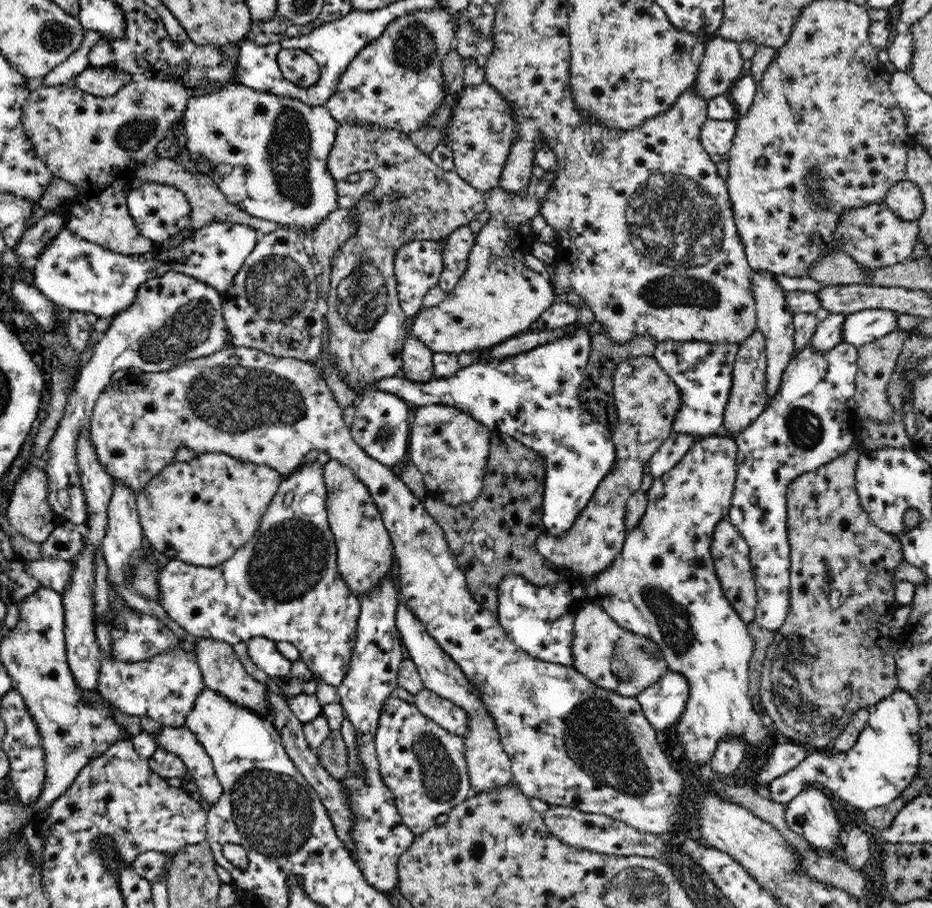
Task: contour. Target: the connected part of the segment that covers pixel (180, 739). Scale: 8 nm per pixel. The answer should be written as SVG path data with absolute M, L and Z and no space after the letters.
M162 725L157 735L152 735L158 749L172 752L186 765L187 771L198 786L198 793L205 806L218 802L223 792L222 785L215 775L212 759L200 744L196 735L186 728L172 728Z

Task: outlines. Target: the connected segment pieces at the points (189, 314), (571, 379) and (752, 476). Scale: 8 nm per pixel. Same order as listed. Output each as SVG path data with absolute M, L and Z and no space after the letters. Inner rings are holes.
M173 270L165 272L162 276L148 279L137 290L135 301L127 308L122 309L109 322L104 337L94 345L90 361L80 368L78 378L69 394L63 417L58 423L52 440L49 442L47 452L49 457L43 466L47 472L48 496L47 501L52 512L59 514L66 521L74 524L87 525L87 504L78 474L78 461L76 461L76 446L80 432L89 426L94 405L100 396L101 390L111 381L110 376L116 370L140 368L142 372L160 372L168 370L187 360L211 356L228 345L221 343L222 334L226 331L223 320L223 294L214 288L196 280L190 275L176 273Z
M580 321L574 322L572 325L574 325L574 334L566 334L566 336L562 336L562 338L558 338L558 340L552 340L552 342L548 342L548 344L542 344L533 348L533 350L518 354L518 356L508 356L508 358L500 359L480 359L479 361L471 363L469 366L458 369L448 378L441 378L440 380L433 378L430 382L424 383L412 382L410 379L407 379L400 374L396 374L394 376L378 379L375 383L368 385L366 390L382 390L384 392L389 392L390 394L399 396L402 400L409 403L412 408L419 410L422 410L422 406L426 406L427 404L452 406L456 409L460 409L460 411L464 413L468 413L468 415L474 418L474 420L479 420L482 424L491 428L493 431L498 431L511 436L518 440L518 442L524 444L524 446L528 446L528 448L531 448L534 452L541 454L545 468L544 492L542 499L543 511L541 512L545 535L561 537L572 526L572 524L575 523L576 517L582 512L582 510L584 510L585 504L588 504L588 501L592 498L593 492L596 490L599 482L603 479L603 476L606 476L606 474L611 471L616 454L614 442L612 442L611 432L608 430L608 427L598 423L598 421L596 421L596 417L582 407L580 393L578 393L580 392L580 389L578 388L580 388L580 384L582 384L583 370L586 368L588 359L590 358L590 352L592 352L591 335L583 330L582 325L580 325Z
M842 342L824 353L816 353L811 343L804 349L784 369L782 382L764 412L733 437L737 444L737 477L728 519L749 546L757 589L755 620L772 632L782 628L790 610L788 485L797 476L844 454L858 442L856 430L860 428L855 399L858 348Z

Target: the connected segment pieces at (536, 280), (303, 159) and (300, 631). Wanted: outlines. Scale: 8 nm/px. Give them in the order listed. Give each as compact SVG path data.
M557 170L551 174L545 173L541 179L530 176L524 194L508 192L501 186L482 192L484 203L487 205L486 211L491 214L491 218L486 224L482 224L480 232L476 234L474 246L468 254L464 276L458 281L456 288L446 294L440 304L427 309L422 308L410 319L410 334L424 342L433 354L440 352L460 355L463 352L478 354L487 351L505 340L527 332L530 324L536 322L540 315L552 306L556 298L550 278L543 273L530 270L524 264L522 255L531 253L532 243L538 240L531 230L532 218L540 216L541 204L544 197L547 197L549 186L556 175Z
M237 82L230 84L222 90L216 90L212 94L206 96L191 96L188 99L187 110L183 117L184 134L186 135L186 148L193 156L201 156L205 158L211 166L213 166L213 173L211 177L220 192L228 199L230 204L238 206L240 211L246 212L248 215L260 218L270 222L276 222L292 228L293 230L310 231L316 224L322 222L328 214L332 214L334 210L338 210L337 194L336 194L336 180L332 178L327 167L327 158L334 146L336 140L336 133L339 124L330 116L325 107L307 106L304 102L298 99L287 98L286 96L275 96L268 92L257 92L254 88L249 88L244 84Z
M316 460L302 463L288 474L279 484L254 536L229 560L206 568L170 559L158 574L158 591L160 605L170 619L192 637L221 640L232 645L257 637L291 642L312 672L337 687L351 663L361 606L357 595L339 574L336 539L328 522L322 468Z

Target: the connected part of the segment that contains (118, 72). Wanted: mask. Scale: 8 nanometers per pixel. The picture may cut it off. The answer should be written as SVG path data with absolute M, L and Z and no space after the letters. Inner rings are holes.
M110 64L106 67L89 66L75 78L75 84L90 95L115 96L125 85L131 84L132 75L120 67Z

